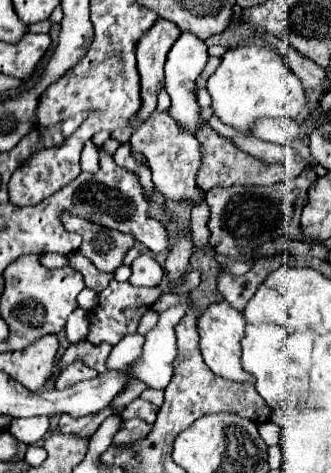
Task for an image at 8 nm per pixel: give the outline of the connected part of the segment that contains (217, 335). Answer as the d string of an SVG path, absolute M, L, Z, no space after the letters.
M218 301L204 309L198 320L198 335L200 335L200 351L204 357L204 363L216 375L230 381L254 381L254 377L248 375L240 363L240 353L242 353L240 341L244 337L244 317L228 301Z

